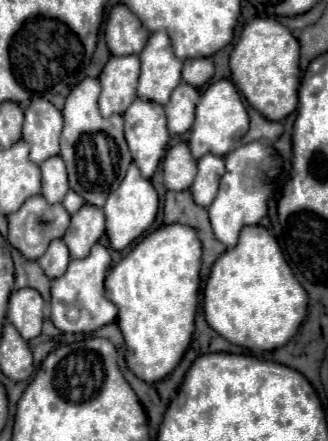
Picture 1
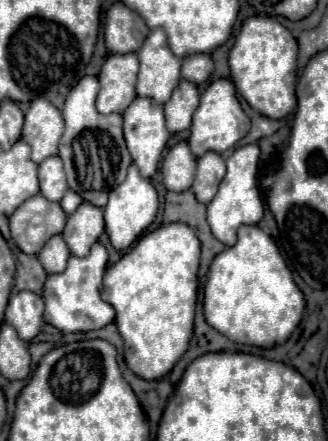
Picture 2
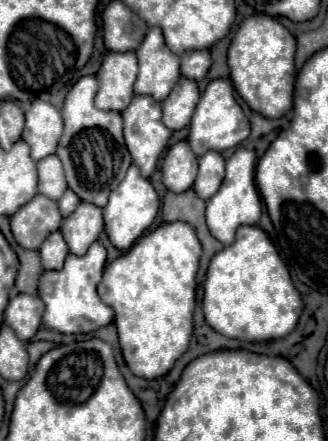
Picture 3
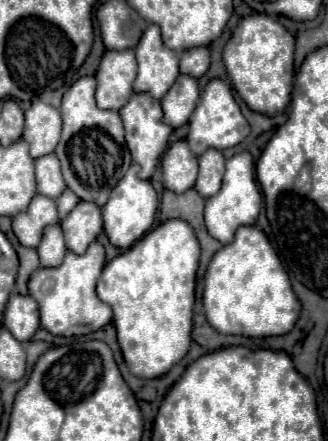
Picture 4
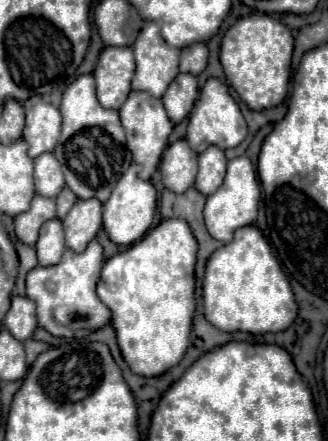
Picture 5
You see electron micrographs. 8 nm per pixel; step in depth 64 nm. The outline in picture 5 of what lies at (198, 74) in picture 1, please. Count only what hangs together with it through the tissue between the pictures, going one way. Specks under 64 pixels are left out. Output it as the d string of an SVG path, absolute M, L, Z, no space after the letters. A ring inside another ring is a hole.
M194 42L180 50L180 72L200 74L208 62L208 48L202 42Z

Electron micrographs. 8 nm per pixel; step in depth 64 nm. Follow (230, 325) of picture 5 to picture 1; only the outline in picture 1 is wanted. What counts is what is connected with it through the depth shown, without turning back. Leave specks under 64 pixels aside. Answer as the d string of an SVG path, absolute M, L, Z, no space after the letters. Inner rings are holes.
M244 226L234 248L214 262L204 288L206 322L228 342L248 350L276 350L300 328L308 294L286 264L276 238L262 226Z

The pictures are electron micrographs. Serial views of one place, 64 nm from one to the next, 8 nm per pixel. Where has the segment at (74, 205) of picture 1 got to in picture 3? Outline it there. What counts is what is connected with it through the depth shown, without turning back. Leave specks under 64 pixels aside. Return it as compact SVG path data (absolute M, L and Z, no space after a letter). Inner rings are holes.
M66 190L66 192L64 192L64 196L58 200L58 208L60 208L62 218L70 216L70 214L74 212L74 208L78 206L78 202L80 202L80 198L78 198L72 190Z

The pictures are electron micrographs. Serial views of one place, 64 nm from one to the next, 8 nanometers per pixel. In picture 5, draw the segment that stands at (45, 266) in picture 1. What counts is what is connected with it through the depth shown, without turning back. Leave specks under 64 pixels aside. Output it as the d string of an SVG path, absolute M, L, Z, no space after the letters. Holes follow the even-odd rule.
M52 218L42 224L40 238L36 242L36 252L40 266L52 266L60 262L60 256L64 252L64 232L62 222L58 218Z

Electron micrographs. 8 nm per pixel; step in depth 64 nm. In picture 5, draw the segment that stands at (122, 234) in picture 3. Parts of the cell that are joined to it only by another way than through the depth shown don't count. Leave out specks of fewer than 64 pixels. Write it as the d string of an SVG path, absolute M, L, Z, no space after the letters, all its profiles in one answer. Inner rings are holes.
M132 164L126 170L126 174L118 180L110 198L104 202L104 232L114 244L120 244L120 246L130 246L136 240L140 240L144 232L150 228L156 212L156 198L158 198L156 188L150 182L140 180L138 170L140 166Z

